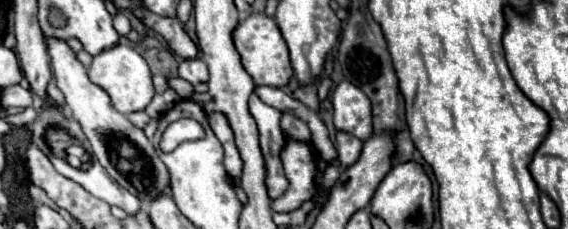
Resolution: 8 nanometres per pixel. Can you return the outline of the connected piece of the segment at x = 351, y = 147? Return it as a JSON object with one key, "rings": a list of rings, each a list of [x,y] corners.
{"rings":[[[339,133],[335,137],[335,145],[337,151],[339,151],[339,163],[341,163],[341,169],[347,169],[351,167],[359,155],[361,155],[361,147],[363,147],[363,141],[359,141],[357,137],[349,135],[349,133]]]}

